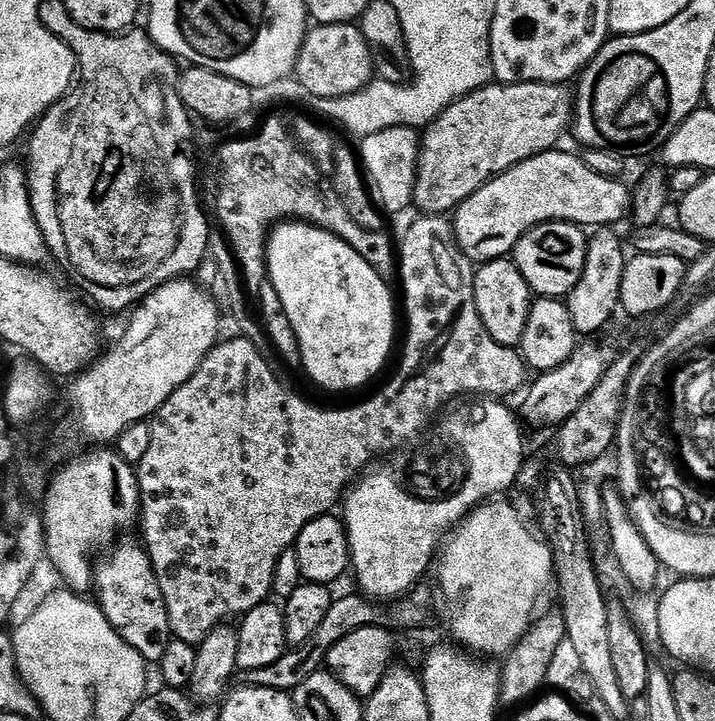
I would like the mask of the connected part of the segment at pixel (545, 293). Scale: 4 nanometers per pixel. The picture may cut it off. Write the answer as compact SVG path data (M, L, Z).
M554 220L551 224L539 224L517 242L514 262L526 278L528 287L540 298L564 298L574 290L582 278L586 266L588 236L578 224L568 224L565 220Z

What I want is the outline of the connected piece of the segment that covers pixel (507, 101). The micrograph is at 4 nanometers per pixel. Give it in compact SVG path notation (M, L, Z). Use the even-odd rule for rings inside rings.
M493 82L477 92L455 100L437 120L433 120L420 136L420 154L416 159L416 188L412 191L415 207L424 214L448 214L455 210L474 190L498 174L510 170L526 158L555 149L564 131L574 120L574 96L558 84Z

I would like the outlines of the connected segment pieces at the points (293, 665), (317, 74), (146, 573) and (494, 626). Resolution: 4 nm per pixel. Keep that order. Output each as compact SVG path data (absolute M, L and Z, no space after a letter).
M355 595L344 596L341 600L340 597L333 599L326 618L322 618L322 626L318 626L318 630L314 630L314 634L309 640L291 645L282 654L282 658L278 658L278 662L274 662L270 666L262 666L262 670L243 673L243 683L254 688L273 688L279 692L291 693L292 689L298 687L302 682L306 682L306 678L310 678L310 674L321 671L325 667L328 651L342 638L346 638L346 634L359 628L383 625L385 623L384 612L380 609L383 607L363 595Z
M355 23L321 24L305 35L304 45L296 59L295 79L299 80L308 96L339 98L349 96L369 83L374 76L372 52Z
M139 539L119 540L95 557L92 573L94 599L102 614L106 614L110 626L114 626L124 641L134 646L146 662L158 662L168 643L174 639L170 618L166 614L166 598L162 598L162 586L158 586L154 566L143 543Z
M504 498L499 499L497 503L498 502L498 516L501 519L500 526L503 530L488 530L488 522L492 522L496 518L496 508L494 506L495 503L485 502L479 507L473 509L463 521L456 525L454 531L447 537L446 543L443 545L442 551L438 556L438 564L440 560L440 592L444 595L445 602L452 607L452 617L448 620L448 632L457 640L453 641L455 641L461 649L467 650L472 654L479 654L484 658L492 658L488 656L500 656L499 658L507 657L508 653L511 652L512 647L523 638L529 626L532 625L532 621L537 615L536 603L543 598L544 591L546 591L548 587L553 587L554 581L557 579L555 558L552 556L552 548L546 541L545 537L542 536L539 531L534 530L534 532L532 532L531 526L524 521L523 514L520 513L514 505L507 504L507 502L504 501Z

